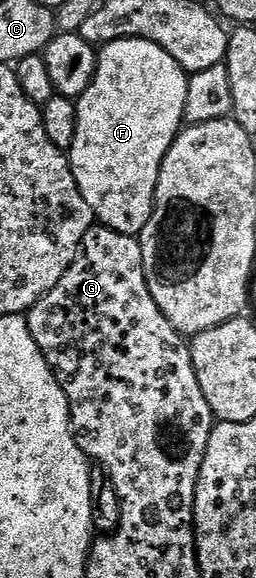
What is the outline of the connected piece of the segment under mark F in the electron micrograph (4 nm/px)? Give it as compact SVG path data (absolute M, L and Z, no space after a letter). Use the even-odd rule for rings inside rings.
M121 39L105 44L98 51L94 79L76 100L76 141L72 141L68 158L76 185L101 226L125 235L141 236L144 225L148 225L148 217L152 217L162 162L178 132L183 130L187 101L188 72L168 57L160 45L143 39Z

